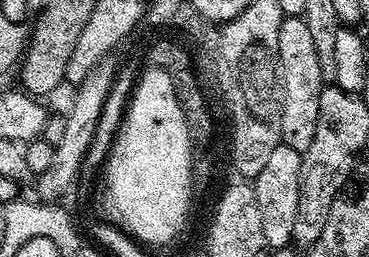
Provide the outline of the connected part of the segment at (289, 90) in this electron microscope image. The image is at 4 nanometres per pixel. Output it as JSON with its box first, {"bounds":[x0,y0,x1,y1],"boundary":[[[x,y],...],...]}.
{"bounds":[278,16,325,152],"boundary":[[[288,16],[278,28],[278,86],[282,91],[281,143],[303,152],[314,140],[314,128],[318,128],[318,104],[325,88],[322,64],[318,64],[318,52],[306,28],[303,17]]]}

